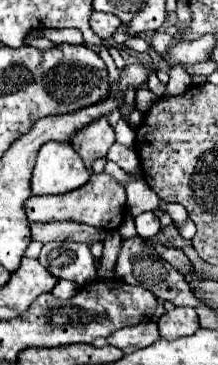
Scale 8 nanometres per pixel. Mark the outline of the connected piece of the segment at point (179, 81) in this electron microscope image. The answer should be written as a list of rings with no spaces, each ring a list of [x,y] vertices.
[[[173,66],[169,70],[169,76],[171,76],[171,80],[167,82],[165,96],[169,96],[169,94],[181,94],[183,88],[189,88],[191,86],[191,76],[187,72],[183,72],[181,66]]]

